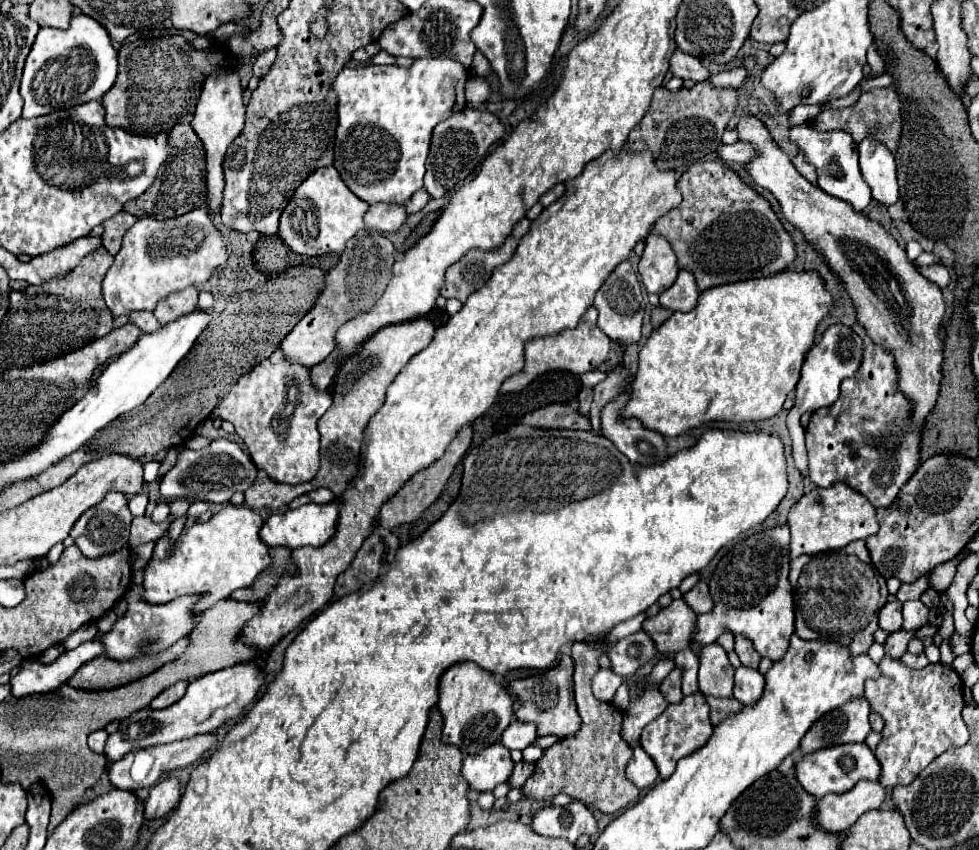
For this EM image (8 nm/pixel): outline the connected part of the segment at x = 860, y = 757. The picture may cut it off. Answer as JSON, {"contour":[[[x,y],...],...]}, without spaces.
{"contour":[[[846,743],[846,745],[828,747],[828,749],[818,749],[810,755],[802,755],[802,759],[796,763],[796,777],[810,795],[814,795],[816,799],[822,799],[828,793],[850,791],[860,779],[878,781],[880,763],[874,757],[874,753],[866,747],[866,743]]]}

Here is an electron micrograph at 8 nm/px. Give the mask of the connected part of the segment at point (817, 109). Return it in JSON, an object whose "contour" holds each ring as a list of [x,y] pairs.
{"contour":[[[799,105],[791,111],[789,117],[789,123],[791,127],[800,125],[802,123],[807,123],[812,119],[816,118],[818,113],[821,113],[824,108],[824,105]]]}

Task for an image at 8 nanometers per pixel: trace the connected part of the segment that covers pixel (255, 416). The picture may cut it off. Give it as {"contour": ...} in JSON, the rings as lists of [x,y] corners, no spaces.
{"contour":[[[274,351],[268,359],[258,363],[254,369],[250,369],[238,383],[228,391],[228,395],[222,397],[222,401],[214,407],[210,419],[220,417],[222,421],[230,421],[236,427],[236,433],[244,439],[250,457],[254,465],[268,473],[270,479],[278,483],[306,483],[318,473],[320,465],[320,433],[316,429],[318,419],[326,413],[326,409],[332,405],[332,393],[320,391],[310,383],[310,367],[300,367],[300,363],[288,361],[282,351]]]}

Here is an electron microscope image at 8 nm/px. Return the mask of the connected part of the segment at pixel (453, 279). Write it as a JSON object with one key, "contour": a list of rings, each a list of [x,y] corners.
{"contour":[[[524,217],[520,223],[516,223],[502,247],[496,247],[494,251],[472,249],[462,257],[462,261],[452,263],[452,267],[446,271],[446,283],[442,285],[440,295],[446,299],[454,297],[464,303],[470,293],[480,289],[490,279],[494,267],[506,263],[514,255],[516,245],[528,233],[528,227],[530,221]]]}

